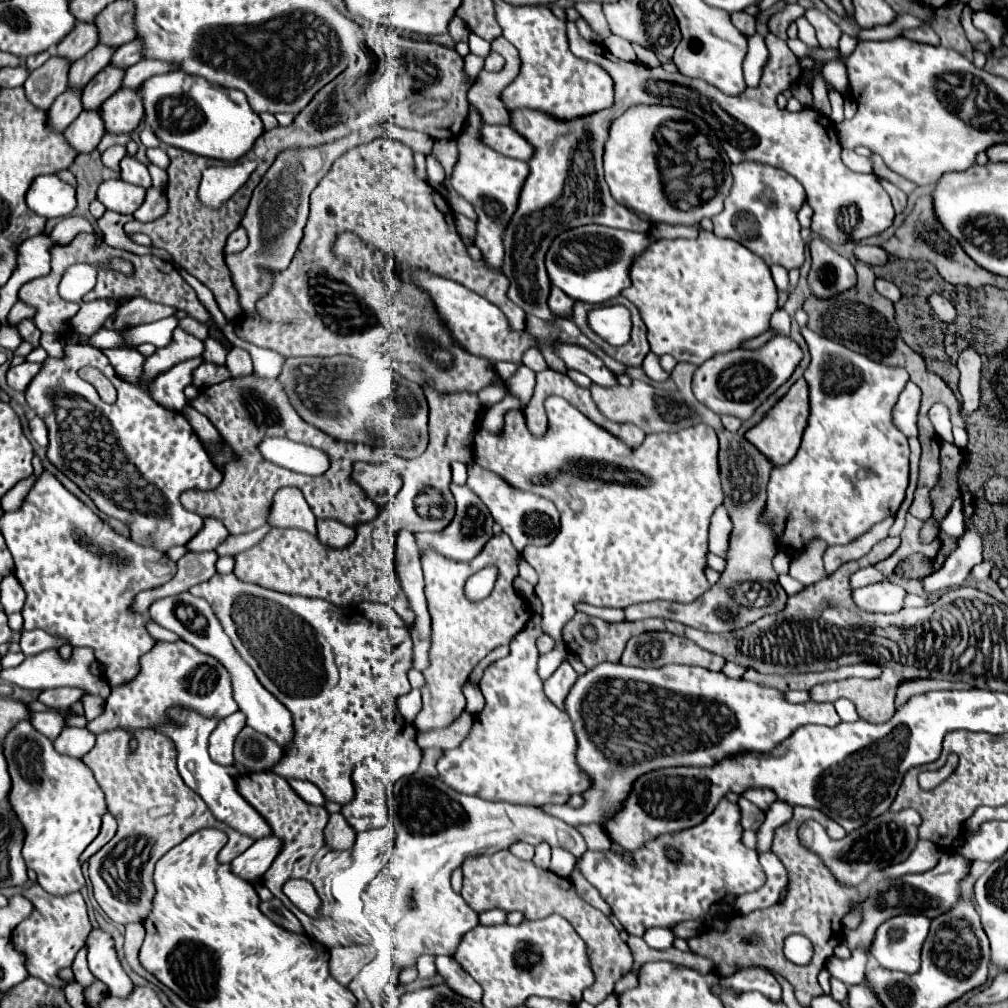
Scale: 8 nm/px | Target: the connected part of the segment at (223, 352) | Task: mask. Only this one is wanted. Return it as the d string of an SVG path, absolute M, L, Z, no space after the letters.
M209 336L205 340L205 354L203 354L203 358L207 362L213 362L213 364L223 364L225 358L227 358L227 354L231 352L231 348L233 348L231 342L227 342L227 340L221 342L221 340Z

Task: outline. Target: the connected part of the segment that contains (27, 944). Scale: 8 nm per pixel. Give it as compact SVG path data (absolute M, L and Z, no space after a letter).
M37 884L25 890L23 896L35 904L35 910L31 912L29 918L25 918L15 928L15 946L21 952L25 952L31 976L41 978L51 986L63 988L65 982L59 978L59 968L61 968L59 964L73 964L75 954L79 952L79 946L85 944L85 934L89 934L91 930L85 900L81 892L73 892L67 896L53 896Z

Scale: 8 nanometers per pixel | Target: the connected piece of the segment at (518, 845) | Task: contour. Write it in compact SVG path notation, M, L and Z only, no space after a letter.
M515 842L509 850L511 850L513 856L517 856L521 860L531 860L533 858L533 846L529 846L525 842Z

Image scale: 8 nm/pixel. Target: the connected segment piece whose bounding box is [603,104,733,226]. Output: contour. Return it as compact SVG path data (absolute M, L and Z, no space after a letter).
M631 106L623 116L619 116L611 128L609 128L609 138L605 142L605 152L603 152L603 166L605 166L605 180L611 188L611 194L617 202L621 202L631 212L637 214L641 219L649 222L665 222L665 224L685 224L685 226L697 226L701 218L713 218L723 210L723 200L728 196L733 184L733 176L730 171L731 161L725 161L725 178L723 184L719 186L715 198L707 200L705 206L695 206L691 210L681 210L673 206L665 194L664 184L661 179L661 172L657 164L657 142L653 142L653 134L657 134L659 126L667 120L691 120L693 124L703 124L703 132L707 134L707 124L683 110L683 108L673 108L673 106Z

